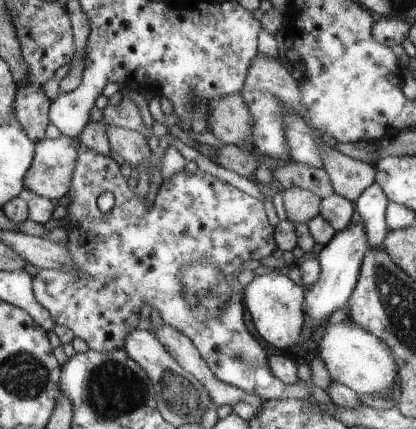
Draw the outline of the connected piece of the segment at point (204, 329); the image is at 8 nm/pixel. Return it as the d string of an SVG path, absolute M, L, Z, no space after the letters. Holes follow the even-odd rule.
M80 141L76 150L76 162L70 179L70 189L67 193L70 202L67 206L65 225L62 226L67 235L67 238L62 244L68 249L68 253L71 256L72 268L70 270L64 270L63 268L36 267L35 273L32 276L35 297L37 298L37 301L49 311L56 325L68 327L77 337L79 337L79 339L83 339L83 341L87 343L91 351L95 350L101 353L113 350L123 350L127 334L130 331L137 329L140 317L139 311L141 311L143 305L145 305L145 307L157 309L157 313L159 313L161 320L165 325L176 329L177 332L187 336L193 342L193 345L195 345L198 352L201 354L201 357L205 360L207 367L215 374L217 379L238 387L263 400L285 398L308 399L311 397L308 388L312 383L309 379L302 378L297 384L286 384L273 373L268 362L268 356L265 354L265 349L261 347L259 341L251 334L251 331L247 329L247 323L245 323L244 287L237 277L239 277L239 273L245 269L246 261L249 261L249 259L260 260L264 257L269 257L277 248L276 241L274 240L274 227L269 223L269 219L265 214L263 201L198 169L195 173L181 170L175 173L171 179L163 181L153 201L153 205L148 207L145 205L145 198L139 198L135 190L130 189L129 186L127 186L127 172L124 172L124 169L120 168L119 164L117 164L111 156L94 152ZM101 193L113 193L115 198L113 208L107 213L102 213L99 208L97 208L97 197L99 197Z

